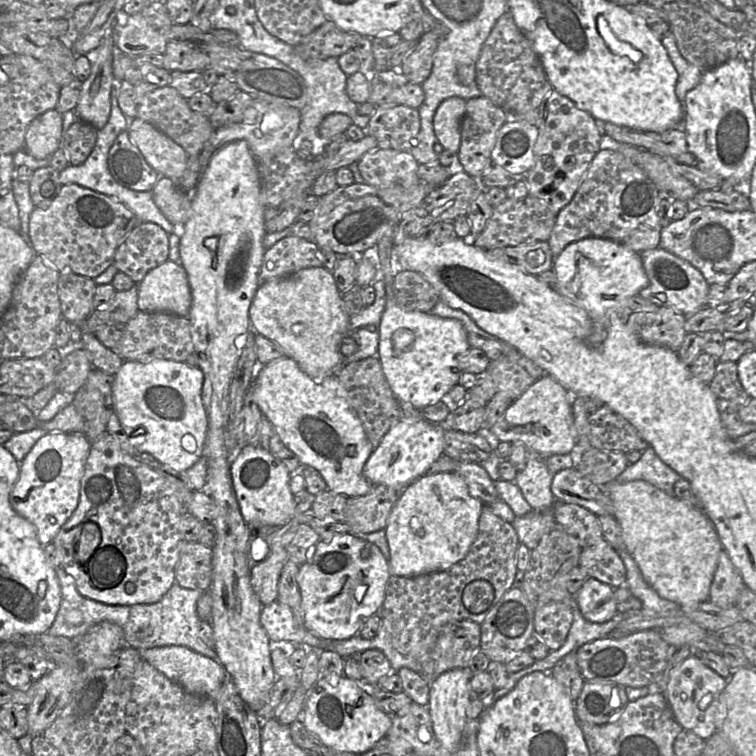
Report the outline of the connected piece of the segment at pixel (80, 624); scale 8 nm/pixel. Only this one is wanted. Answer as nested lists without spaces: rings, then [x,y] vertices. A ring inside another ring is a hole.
[[[62,567],[55,568],[59,580],[62,600],[54,623],[47,631],[51,636],[69,639],[82,637],[92,626],[109,621],[125,625],[130,614],[126,605],[108,605],[82,596],[74,581]]]

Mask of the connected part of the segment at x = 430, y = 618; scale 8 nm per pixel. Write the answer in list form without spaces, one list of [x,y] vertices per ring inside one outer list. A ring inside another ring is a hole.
[[[485,505],[477,537],[462,561],[449,570],[418,577],[391,575],[380,617],[390,622],[394,647],[422,664],[446,624],[461,620],[482,624],[503,595],[514,587],[519,545],[512,524],[494,514],[490,505]]]

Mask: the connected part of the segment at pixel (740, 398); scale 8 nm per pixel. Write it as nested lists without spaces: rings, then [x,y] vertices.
[[[718,361],[709,387],[717,398],[730,400],[739,406],[750,399],[739,381],[737,362]]]

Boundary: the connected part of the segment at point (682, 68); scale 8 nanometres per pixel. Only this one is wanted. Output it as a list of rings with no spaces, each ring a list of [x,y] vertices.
[[[668,32],[661,42],[678,73],[675,94],[685,109],[686,94],[700,83],[703,71],[683,58],[673,32]]]

